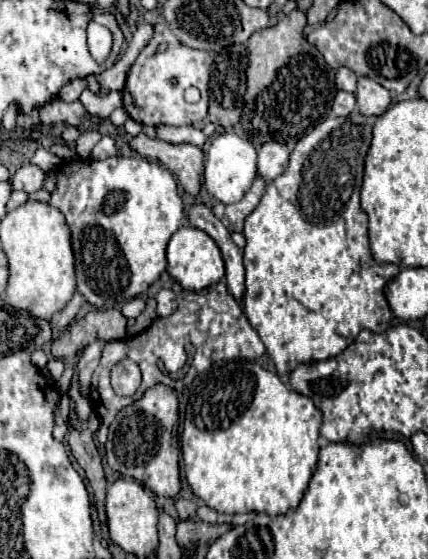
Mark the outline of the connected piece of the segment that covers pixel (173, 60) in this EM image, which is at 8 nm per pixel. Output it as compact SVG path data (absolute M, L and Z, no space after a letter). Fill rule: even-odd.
M165 22L155 24L155 34L149 44L139 52L133 62L125 84L125 110L143 126L191 126L207 116L209 110L209 76L215 60L211 50L195 50L181 44ZM187 86L195 86L201 92L201 100L195 104L185 102Z

